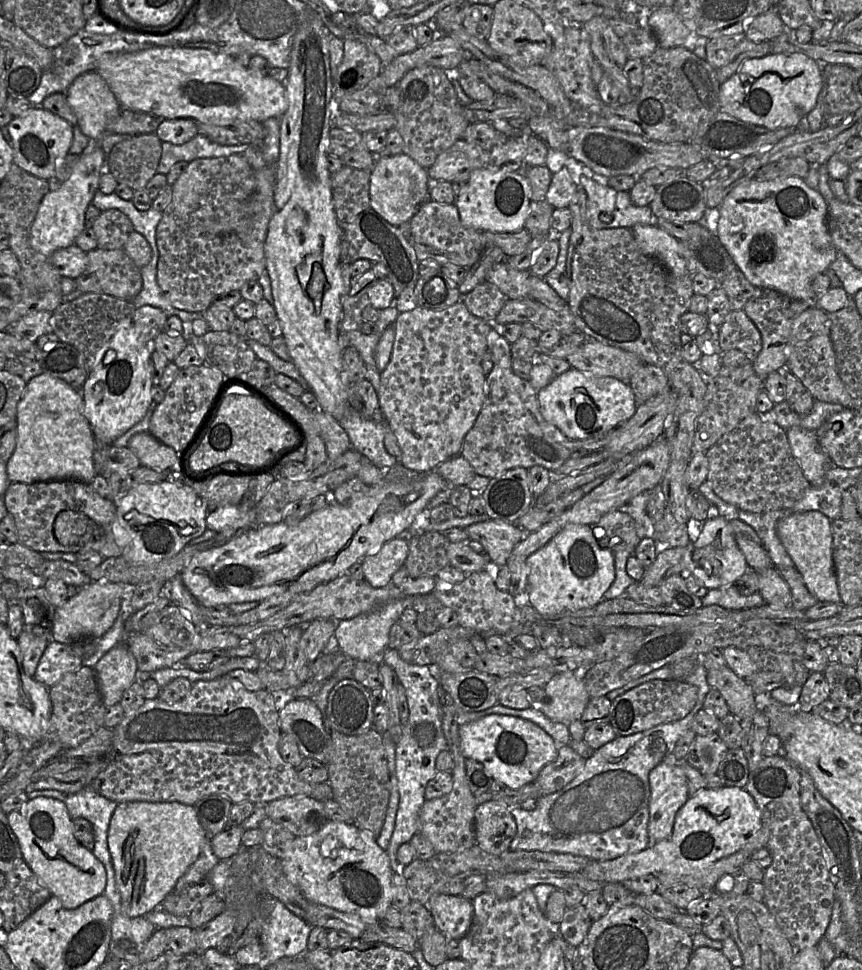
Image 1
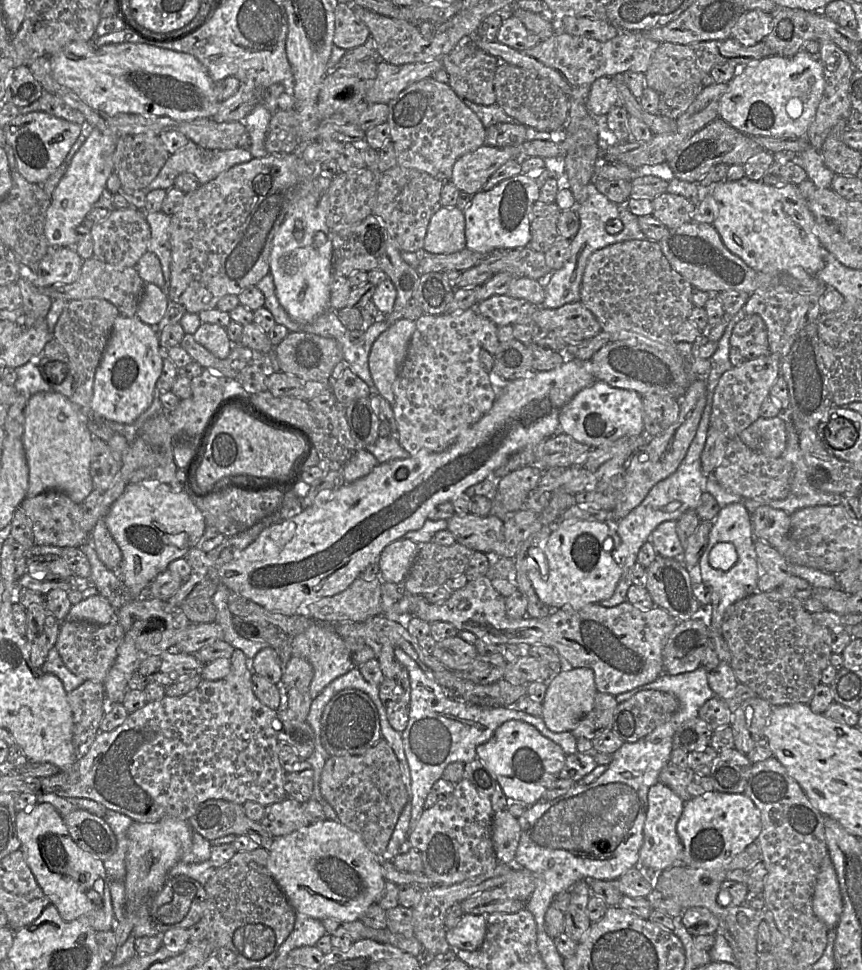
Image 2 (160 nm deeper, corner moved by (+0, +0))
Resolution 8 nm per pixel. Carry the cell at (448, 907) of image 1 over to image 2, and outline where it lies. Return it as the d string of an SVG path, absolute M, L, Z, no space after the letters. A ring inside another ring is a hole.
M463 914L457 925L446 931L446 940L456 951L475 951L483 944L486 931L486 915Z

